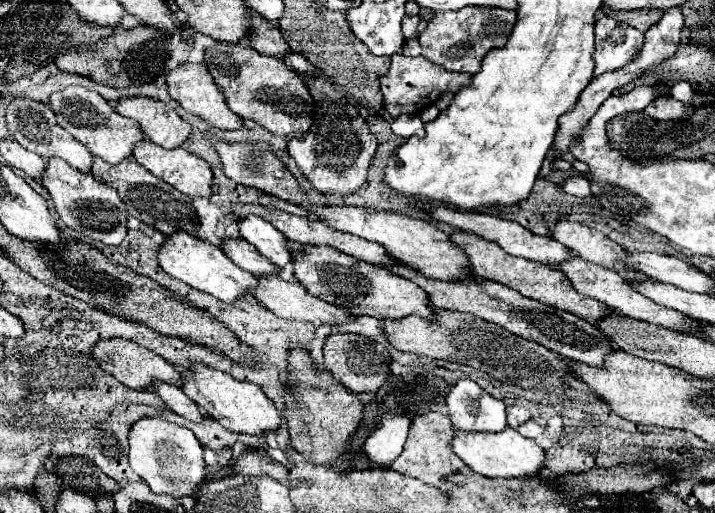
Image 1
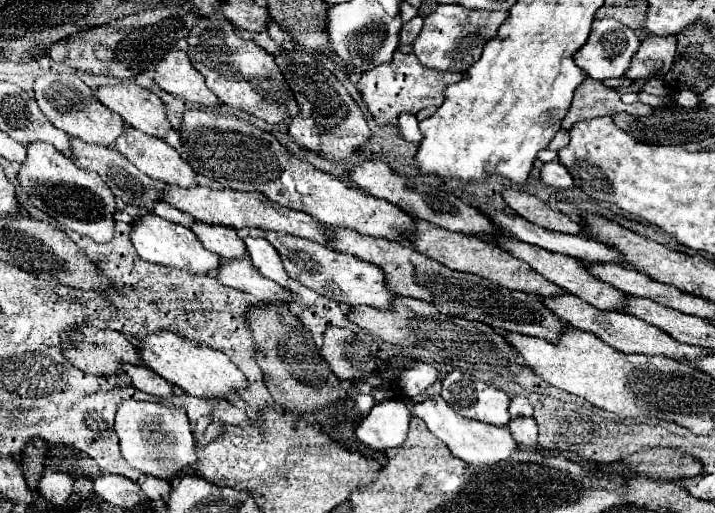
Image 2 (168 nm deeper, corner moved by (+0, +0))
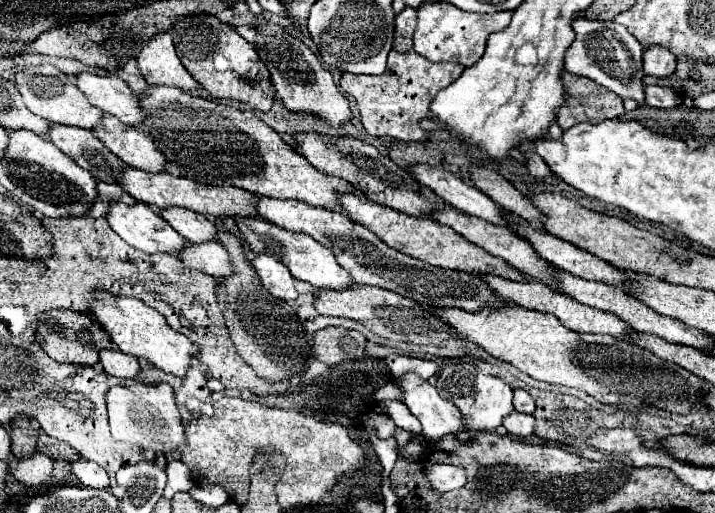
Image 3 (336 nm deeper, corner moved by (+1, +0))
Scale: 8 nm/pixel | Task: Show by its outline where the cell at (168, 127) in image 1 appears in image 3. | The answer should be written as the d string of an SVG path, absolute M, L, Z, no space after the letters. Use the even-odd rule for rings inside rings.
M78 74L76 86L86 94L90 104L108 112L122 120L124 124L140 124L144 122L140 96L118 76L94 76L94 74Z

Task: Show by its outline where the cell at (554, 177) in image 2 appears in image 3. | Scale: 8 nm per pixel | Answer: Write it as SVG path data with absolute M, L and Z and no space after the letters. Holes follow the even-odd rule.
M526 152L526 158L528 158L528 172L530 172L534 178L546 178L546 176L552 174L552 170L544 164L544 160L542 160L538 154Z

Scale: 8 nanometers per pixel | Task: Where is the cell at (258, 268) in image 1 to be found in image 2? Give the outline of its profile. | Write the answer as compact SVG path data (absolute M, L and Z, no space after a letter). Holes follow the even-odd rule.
M193 222L189 224L191 232L199 238L203 246L207 246L209 252L219 254L221 258L241 258L245 256L245 244L235 234L233 228L221 226L221 224L205 224L205 222Z

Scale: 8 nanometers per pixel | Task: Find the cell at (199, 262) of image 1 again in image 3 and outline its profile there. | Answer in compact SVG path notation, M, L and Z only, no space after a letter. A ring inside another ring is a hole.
M114 202L110 204L110 214L108 214L108 224L114 232L120 234L122 240L126 240L132 248L142 250L144 254L180 254L188 240L182 238L172 226L168 226L168 222L154 212L148 204L134 204L134 206L126 206L124 202Z

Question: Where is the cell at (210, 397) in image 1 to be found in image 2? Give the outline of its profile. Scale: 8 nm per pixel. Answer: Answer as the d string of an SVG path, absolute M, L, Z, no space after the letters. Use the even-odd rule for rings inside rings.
M161 330L155 334L141 334L137 338L137 350L147 368L163 376L167 382L183 388L191 396L199 398L225 398L227 394L245 388L247 378L243 378L241 370L223 354L205 344L193 342L189 338L179 336L171 330Z

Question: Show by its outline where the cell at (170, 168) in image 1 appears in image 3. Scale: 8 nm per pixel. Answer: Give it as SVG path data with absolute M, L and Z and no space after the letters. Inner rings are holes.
M106 116L102 124L94 128L94 132L104 142L104 146L126 166L154 174L166 172L168 160L164 154L148 134L142 134L134 126L128 126L114 116Z

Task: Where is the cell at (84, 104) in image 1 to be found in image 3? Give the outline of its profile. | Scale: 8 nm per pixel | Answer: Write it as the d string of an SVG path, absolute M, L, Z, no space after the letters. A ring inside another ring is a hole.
M50 64L32 66L32 68L18 72L14 84L18 86L26 106L34 114L46 118L48 122L58 122L58 124L66 124L66 126L78 126L78 128L92 130L104 118L104 112L98 110L96 106L92 106L88 102L88 98L78 90L78 86L74 86L74 80Z

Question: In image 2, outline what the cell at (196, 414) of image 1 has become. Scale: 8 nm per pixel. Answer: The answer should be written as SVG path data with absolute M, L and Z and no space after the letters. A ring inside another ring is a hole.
M121 364L121 370L131 378L135 388L139 388L139 390L143 390L147 394L159 396L165 402L171 402L171 398L173 398L171 384L167 380L159 378L159 374L155 374L147 366L141 366L141 364Z

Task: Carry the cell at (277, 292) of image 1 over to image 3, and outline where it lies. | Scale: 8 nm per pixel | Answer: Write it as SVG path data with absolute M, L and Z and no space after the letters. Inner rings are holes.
M204 242L204 244L188 244L178 258L194 270L200 270L214 278L228 278L234 274L234 264L226 254L220 242Z

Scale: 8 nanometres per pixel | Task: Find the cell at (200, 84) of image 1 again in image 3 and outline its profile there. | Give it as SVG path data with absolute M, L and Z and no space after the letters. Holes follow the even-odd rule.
M160 34L152 38L142 52L138 54L138 68L148 84L158 86L176 86L186 90L188 94L196 92L200 86L190 78L190 72L182 66L180 58L176 56L174 42L170 34Z

